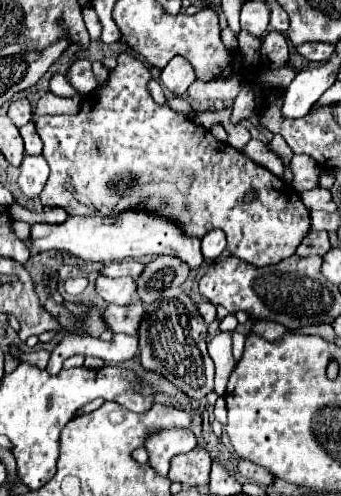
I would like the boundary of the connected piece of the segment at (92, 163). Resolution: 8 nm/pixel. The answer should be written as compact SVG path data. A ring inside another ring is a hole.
M120 53L116 57L118 61L118 67L110 71L110 79L106 85L102 87L96 87L94 91L90 91L86 97L82 97L82 107L80 107L80 113L76 115L46 115L46 117L32 117L36 129L38 129L38 135L44 143L44 159L48 161L50 165L50 177L48 177L48 183L46 187L42 189L40 193L40 201L42 205L48 205L48 207L62 207L68 211L68 215L90 215L90 207L96 209L98 215L110 215L110 213L118 213L122 209L130 209L134 205L142 205L144 209L158 209L158 213L170 213L170 215L176 215L180 221L182 221L182 229L186 229L186 233L190 235L196 235L196 237L204 237L208 231L212 229L222 229L228 237L228 251L234 255L234 257L240 257L256 267L264 267L264 265L272 265L272 263L280 263L282 259L294 255L296 251L296 245L302 241L302 237L306 237L306 233L310 231L310 211L304 207L300 195L284 181L284 179L278 179L276 175L272 175L268 169L264 169L262 165L254 163L252 159L248 159L246 155L242 155L240 151L236 151L234 147L230 147L228 143L220 143L212 137L212 133L192 121L188 121L182 113L174 113L168 105L158 105L154 103L154 99L150 97L148 89L146 89L146 83L150 79L150 71L148 67L138 61L134 55L130 53ZM254 191L254 199L252 201L246 201L244 197Z

